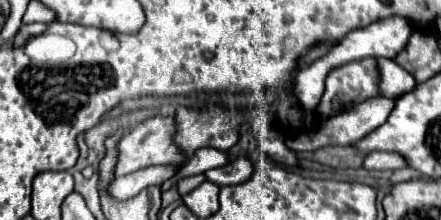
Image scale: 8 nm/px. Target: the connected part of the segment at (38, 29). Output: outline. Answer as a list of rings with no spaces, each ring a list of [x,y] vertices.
[[[30,23],[30,25],[22,25],[22,29],[20,29],[18,35],[22,39],[26,39],[26,37],[32,37],[32,35],[42,35],[46,29],[48,29],[46,23]]]

